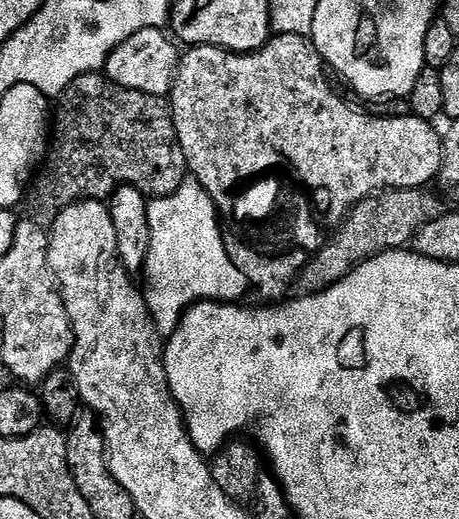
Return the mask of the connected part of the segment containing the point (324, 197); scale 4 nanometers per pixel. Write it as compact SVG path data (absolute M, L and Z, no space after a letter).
M275 34L261 49L249 53L225 51L223 47L190 47L187 52L178 64L168 106L189 174L209 193L215 207L227 203L230 187L238 179L270 167L278 155L287 159L310 187L318 190L318 200L338 224L361 199L379 191L425 188L439 178L443 136L434 128L435 124L409 113L385 119L349 107L330 88L324 60L314 47L313 38Z

